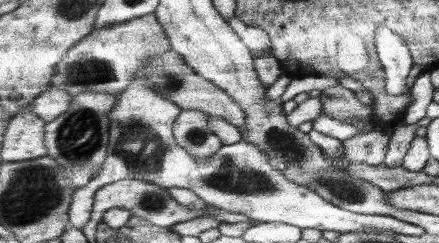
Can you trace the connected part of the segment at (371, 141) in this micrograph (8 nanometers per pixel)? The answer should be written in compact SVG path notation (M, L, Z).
M380 130L362 133L362 135L356 135L344 141L344 146L346 146L344 158L356 163L364 161L370 165L384 164L393 132L392 130Z

